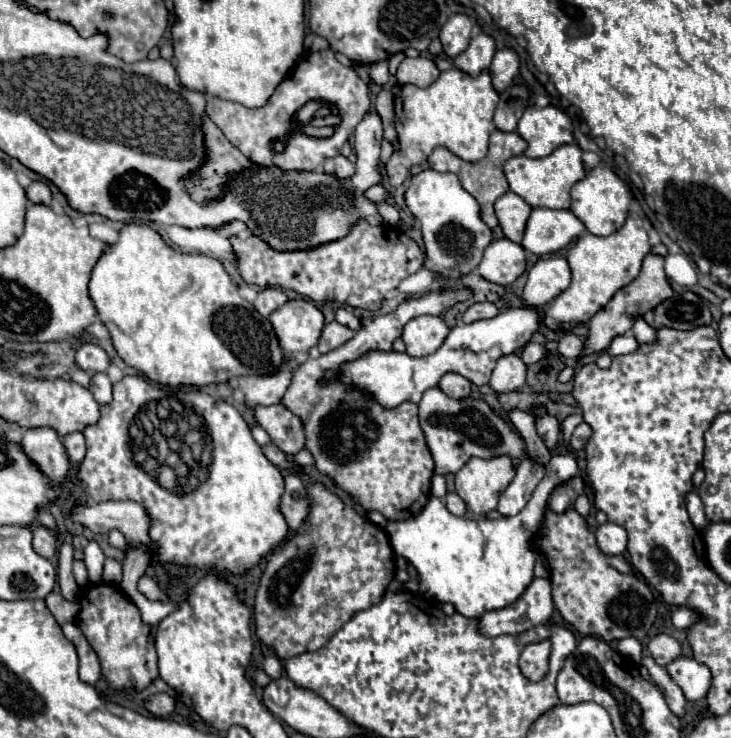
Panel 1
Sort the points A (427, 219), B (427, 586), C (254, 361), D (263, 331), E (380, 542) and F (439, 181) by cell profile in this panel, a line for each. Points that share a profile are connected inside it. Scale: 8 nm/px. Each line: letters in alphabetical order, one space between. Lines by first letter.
A F
B
C D
E

